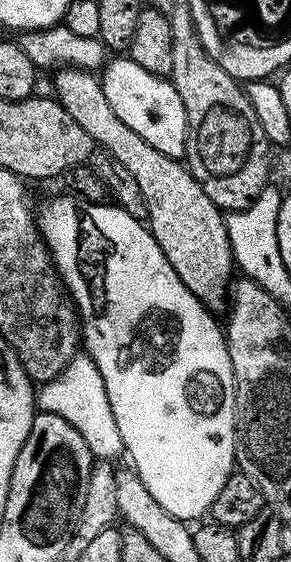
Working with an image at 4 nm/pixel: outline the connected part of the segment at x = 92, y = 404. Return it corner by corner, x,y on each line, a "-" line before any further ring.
77,352
57,377
39,386
38,405
45,413
62,415
62,419
66,419
70,427
76,428
78,435
86,439
86,447
90,447
93,458
115,462
116,456
125,452
118,423
114,423
114,411
110,411
106,383
102,383
102,375
98,375
98,367
87,353

